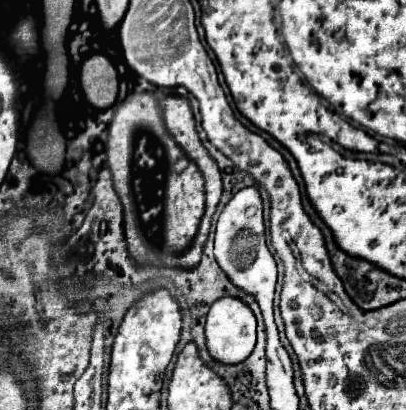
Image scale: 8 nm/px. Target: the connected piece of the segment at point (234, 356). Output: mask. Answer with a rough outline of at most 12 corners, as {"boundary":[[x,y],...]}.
{"boundary":[[236,297],[214,301],[206,347],[236,365],[256,345],[256,317]]}

